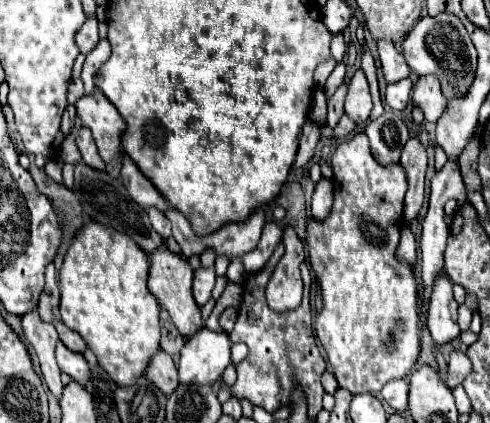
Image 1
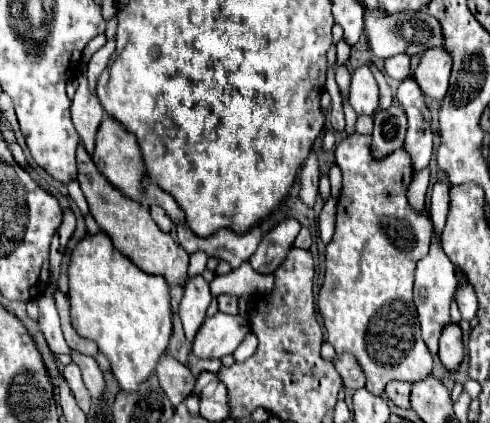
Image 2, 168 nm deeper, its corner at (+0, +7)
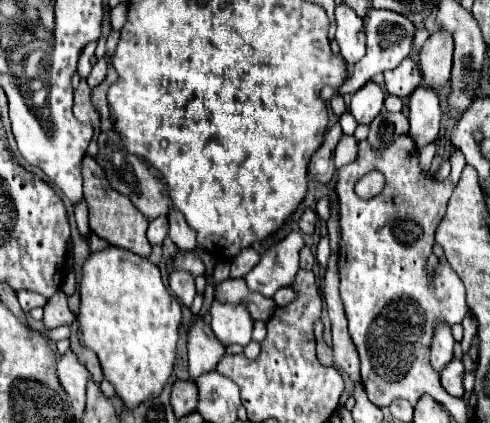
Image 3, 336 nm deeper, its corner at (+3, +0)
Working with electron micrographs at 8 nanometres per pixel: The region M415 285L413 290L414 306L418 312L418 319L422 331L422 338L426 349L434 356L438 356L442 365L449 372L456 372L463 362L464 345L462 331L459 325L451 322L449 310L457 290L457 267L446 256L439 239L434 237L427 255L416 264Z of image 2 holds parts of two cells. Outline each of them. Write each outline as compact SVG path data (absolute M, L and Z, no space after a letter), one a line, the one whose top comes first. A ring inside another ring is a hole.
M436 237L432 239L432 244L430 244L430 250L428 250L427 255L421 258L416 266L413 290L414 306L418 312L422 338L426 349L436 356L442 332L447 324L452 323L449 310L457 290L457 267L446 256L443 248L441 248L440 240L436 239Z
M449 323L440 337L437 356L449 372L456 372L463 362L464 345L459 325Z

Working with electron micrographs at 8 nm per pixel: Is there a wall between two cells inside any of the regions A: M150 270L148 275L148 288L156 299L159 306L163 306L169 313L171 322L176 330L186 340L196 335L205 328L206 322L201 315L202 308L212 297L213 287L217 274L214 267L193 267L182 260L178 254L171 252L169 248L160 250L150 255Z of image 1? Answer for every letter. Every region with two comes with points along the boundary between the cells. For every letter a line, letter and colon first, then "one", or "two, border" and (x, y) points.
A: two, border (194, 267), (191, 292), (194, 300), (200, 307)

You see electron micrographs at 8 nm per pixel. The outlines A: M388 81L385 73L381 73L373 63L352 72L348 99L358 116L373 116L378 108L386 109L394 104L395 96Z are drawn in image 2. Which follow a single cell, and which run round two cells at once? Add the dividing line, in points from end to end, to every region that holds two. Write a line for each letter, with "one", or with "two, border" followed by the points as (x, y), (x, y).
A: two, border (370, 65), (369, 68), (373, 72), (379, 90), (379, 107)

